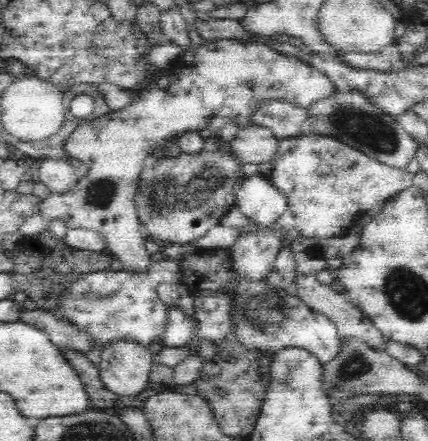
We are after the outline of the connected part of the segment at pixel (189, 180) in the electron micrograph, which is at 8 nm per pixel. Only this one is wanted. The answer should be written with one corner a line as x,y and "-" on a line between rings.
222,144
213,151
204,148
200,152
181,153
176,158
156,158
150,153
144,159
134,197
140,222
144,224
147,232
147,239
164,240
174,244
195,243
207,230
220,225
222,216
236,204
236,189
241,178
243,172
240,162
235,159
231,148

